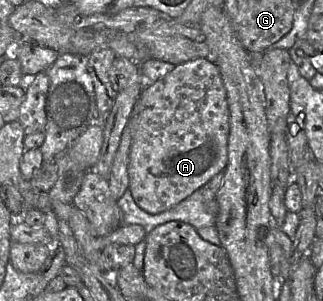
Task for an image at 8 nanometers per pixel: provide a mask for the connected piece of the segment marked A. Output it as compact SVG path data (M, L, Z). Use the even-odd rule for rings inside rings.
M197 58L175 66L165 77L144 88L138 101L140 104L139 111L136 115L131 114L130 122L128 122L132 134L129 162L129 190L132 193L134 201L140 208L150 214L158 214L177 205L206 184L216 174L225 170L228 163L228 137L230 131L230 113L227 93L218 66L208 58Z

